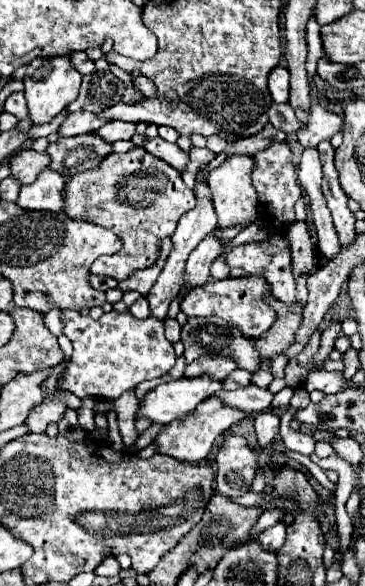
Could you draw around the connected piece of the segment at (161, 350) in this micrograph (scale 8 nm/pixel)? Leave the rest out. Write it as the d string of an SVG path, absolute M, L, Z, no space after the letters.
M63 311L61 321L63 321L63 335L67 335L73 343L71 363L67 365L67 369L63 373L65 381L63 381L61 389L67 389L67 391L79 395L81 399L87 395L95 395L99 399L117 399L123 391L137 387L145 379L161 377L175 365L173 345L165 339L163 323L155 317L137 319L129 311L127 313L109 311L109 313L103 313L101 319L93 321L91 317L81 315L79 311Z

